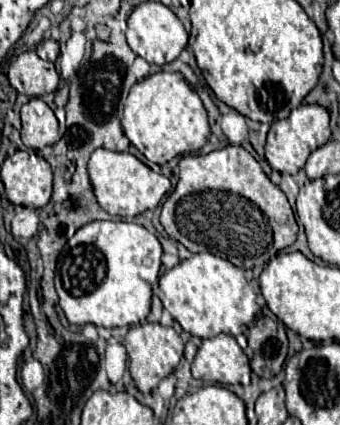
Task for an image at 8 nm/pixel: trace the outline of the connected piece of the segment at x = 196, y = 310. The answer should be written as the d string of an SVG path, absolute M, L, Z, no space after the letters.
M197 253L165 271L159 277L159 290L163 306L179 321L183 331L201 339L211 339L219 333L237 337L245 333L259 315L255 291L243 277L243 271L213 253Z

